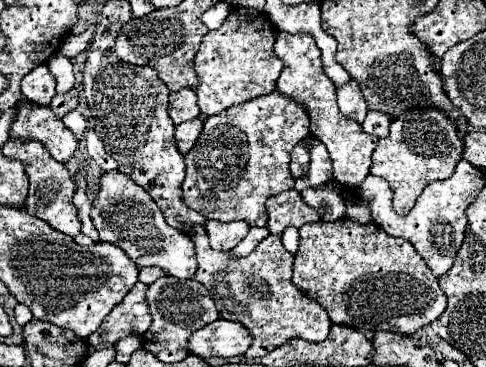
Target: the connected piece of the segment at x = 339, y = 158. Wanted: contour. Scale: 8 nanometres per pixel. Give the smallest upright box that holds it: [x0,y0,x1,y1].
[275,32,379,186]

